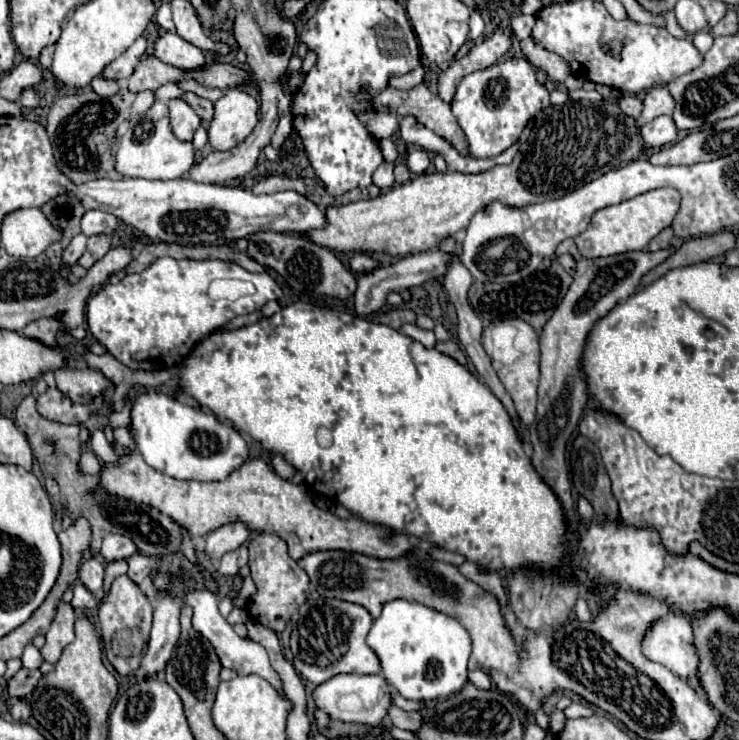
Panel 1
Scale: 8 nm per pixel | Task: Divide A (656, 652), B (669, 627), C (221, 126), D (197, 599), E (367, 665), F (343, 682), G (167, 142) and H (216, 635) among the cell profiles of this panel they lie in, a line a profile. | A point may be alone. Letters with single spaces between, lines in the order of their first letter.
A B
C
D H
E
F
G

